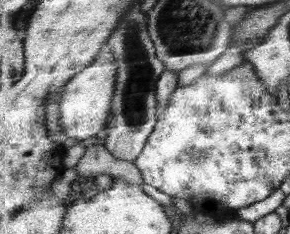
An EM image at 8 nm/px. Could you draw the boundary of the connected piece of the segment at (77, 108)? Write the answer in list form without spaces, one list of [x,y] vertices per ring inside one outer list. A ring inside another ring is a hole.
[[[106,49],[97,60],[74,77],[68,85],[62,89],[60,99],[60,125],[69,138],[74,140],[96,137],[100,131],[107,129],[109,119],[113,113],[114,97],[117,94],[117,81],[120,66],[118,57],[110,49]]]

